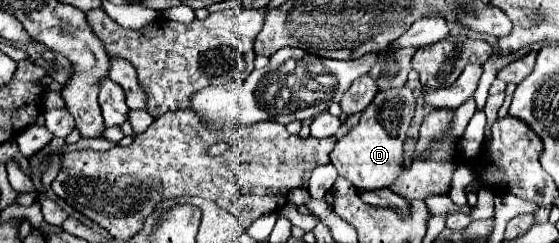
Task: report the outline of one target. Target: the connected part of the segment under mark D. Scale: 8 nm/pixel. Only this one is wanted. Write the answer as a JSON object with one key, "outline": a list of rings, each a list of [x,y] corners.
{"outline":[[[406,85],[378,91],[376,99],[362,111],[360,123],[352,127],[342,139],[336,141],[330,161],[338,169],[338,173],[360,189],[374,191],[388,187],[402,165],[402,153],[404,153],[402,143],[412,123],[414,107],[416,107],[414,91],[408,89]]]}

